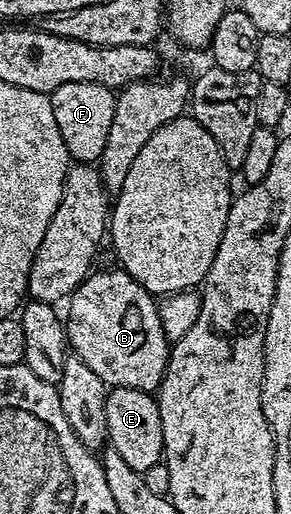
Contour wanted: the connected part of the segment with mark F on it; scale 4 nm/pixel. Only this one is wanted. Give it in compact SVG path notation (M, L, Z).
M67 82L51 93L49 101L51 110L55 110L55 123L59 126L59 134L63 134L63 146L67 146L70 161L96 165L103 154L103 146L107 146L107 134L111 131L112 120L115 119L117 97L114 89L99 86L95 82Z

